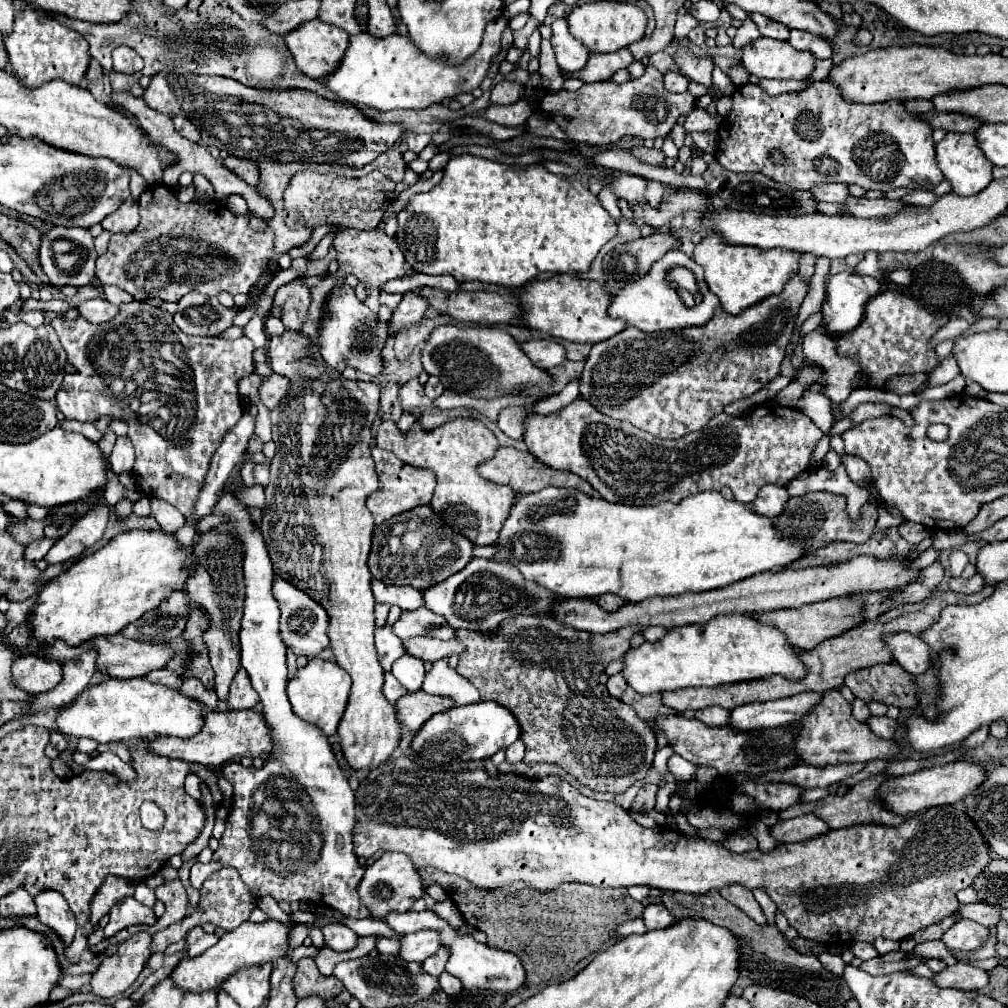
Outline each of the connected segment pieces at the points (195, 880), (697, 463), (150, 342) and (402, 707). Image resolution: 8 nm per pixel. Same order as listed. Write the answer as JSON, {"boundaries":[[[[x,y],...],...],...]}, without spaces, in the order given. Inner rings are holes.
{"boundaries":[[[[222,491],[214,513],[226,513],[230,517],[226,527],[244,545],[246,601],[240,631],[240,663],[248,671],[254,691],[260,695],[276,749],[262,769],[246,769],[238,763],[228,763],[222,769],[222,775],[234,785],[234,805],[228,813],[226,831],[220,839],[220,847],[214,851],[212,863],[194,863],[190,881],[200,889],[218,869],[234,867],[256,899],[270,895],[276,901],[284,899],[288,903],[310,901],[336,909],[350,919],[366,919],[370,917],[370,909],[360,901],[356,891],[364,869],[358,865],[358,857],[352,851],[352,829],[356,825],[354,791],[326,735],[318,731],[318,727],[298,719],[288,701],[286,645],[282,645],[278,635],[280,611],[270,593],[274,571],[266,555],[266,545],[262,543],[262,535],[258,535],[258,527],[250,521],[248,507],[240,505],[230,491]]],[[[574,399],[568,407],[562,407],[550,415],[528,413],[524,419],[524,443],[536,459],[546,463],[548,467],[570,471],[582,477],[594,487],[598,497],[610,503],[626,505],[658,505],[662,501],[678,503],[688,495],[702,491],[720,491],[722,487],[730,487],[734,499],[748,505],[756,499],[762,485],[778,483],[786,487],[800,473],[812,469],[810,457],[820,439],[822,431],[814,425],[810,417],[806,417],[798,409],[782,407],[774,401],[764,403],[762,407],[756,407],[754,411],[740,417],[720,413],[710,419],[704,429],[692,431],[680,439],[660,439],[644,433],[630,423],[610,419],[608,415],[602,415],[598,409],[594,409],[586,399]]],[[[132,301],[120,305],[120,313],[108,323],[92,325],[84,317],[66,319],[58,315],[52,319],[52,327],[56,329],[62,347],[66,349],[68,363],[76,371],[76,373],[66,373],[62,379],[62,385],[56,393],[58,409],[64,413],[66,419],[76,419],[76,421],[94,423],[102,415],[110,415],[126,421],[130,427],[128,437],[136,451],[136,463],[132,473],[136,477],[138,487],[146,495],[156,495],[168,501],[184,517],[188,517],[202,489],[214,451],[222,443],[224,435],[238,423],[238,419],[244,413],[236,383],[240,377],[252,373],[252,365],[254,365],[252,341],[244,335],[234,341],[224,341],[218,337],[184,335],[182,331],[178,331],[170,313],[146,301]]],[[[420,691],[406,693],[398,705],[398,721],[406,725],[410,731],[420,731],[420,727],[432,717],[432,715],[454,707],[452,699],[444,696],[422,695]]]]}

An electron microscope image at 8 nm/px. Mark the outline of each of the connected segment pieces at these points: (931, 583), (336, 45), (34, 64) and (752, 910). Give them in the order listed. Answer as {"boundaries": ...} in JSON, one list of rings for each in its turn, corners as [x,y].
{"boundaries":[[[[938,561],[921,571],[918,582],[930,588],[936,587],[944,576],[944,569]]],[[[318,19],[310,21],[310,23],[304,23],[304,27],[294,29],[284,39],[286,39],[286,45],[290,47],[290,53],[294,55],[294,61],[298,65],[298,69],[302,73],[306,73],[308,77],[320,79],[320,81],[330,77],[338,69],[338,63],[342,61],[344,51],[348,49],[348,43],[350,43],[350,35],[346,31],[342,31],[342,29],[334,27],[334,25],[322,23]]],[[[24,7],[16,19],[12,33],[4,39],[10,57],[12,71],[26,83],[26,87],[38,87],[50,79],[62,79],[70,85],[78,85],[88,69],[88,41],[78,33],[50,19],[36,7]]],[[[730,885],[730,887],[724,887],[720,893],[724,895],[724,899],[732,901],[736,907],[740,907],[742,911],[746,911],[746,913],[748,913],[754,921],[758,921],[760,925],[766,923],[766,917],[764,917],[762,909],[760,909],[760,905],[758,905],[758,901],[754,899],[754,895],[752,895],[750,889],[746,889],[746,887],[742,889],[742,887],[738,887],[738,885]]]]}

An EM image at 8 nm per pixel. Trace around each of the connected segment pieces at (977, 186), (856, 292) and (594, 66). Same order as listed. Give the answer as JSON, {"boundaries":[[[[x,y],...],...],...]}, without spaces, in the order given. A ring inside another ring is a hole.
{"boundaries":[[[[946,133],[944,139],[936,143],[936,161],[944,177],[952,183],[952,191],[958,195],[980,193],[992,181],[992,163],[984,157],[974,133]]],[[[840,271],[832,275],[826,285],[826,299],[822,303],[822,327],[830,335],[842,335],[852,331],[862,321],[862,313],[868,299],[878,295],[878,291],[880,291],[880,283],[874,277],[852,273],[852,271]]],[[[618,49],[614,53],[592,53],[588,67],[576,73],[586,83],[594,81],[606,81],[610,79],[618,69],[626,69],[632,63],[632,53],[628,49]]]]}

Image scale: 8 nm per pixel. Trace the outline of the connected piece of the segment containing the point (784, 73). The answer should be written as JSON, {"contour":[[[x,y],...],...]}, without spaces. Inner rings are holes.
{"contour":[[[760,37],[742,49],[742,65],[760,79],[806,79],[814,71],[816,57],[798,51],[788,41]]]}

